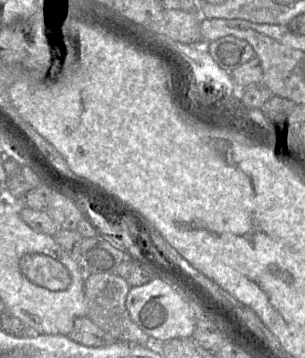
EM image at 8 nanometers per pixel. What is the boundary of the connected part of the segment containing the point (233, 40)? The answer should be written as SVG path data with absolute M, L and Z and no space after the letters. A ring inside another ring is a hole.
M231 35L208 42L207 51L214 62L227 72L254 58L252 47L246 41Z

